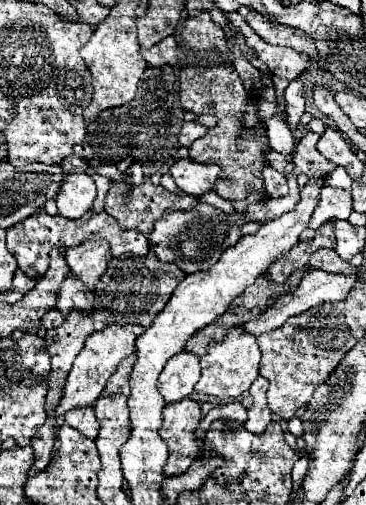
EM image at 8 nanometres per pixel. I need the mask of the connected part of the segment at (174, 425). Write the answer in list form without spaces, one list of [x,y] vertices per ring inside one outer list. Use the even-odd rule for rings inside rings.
[[[182,399],[164,407],[162,427],[158,433],[168,445],[168,463],[164,467],[166,477],[182,475],[192,465],[194,457],[198,457],[198,441],[194,431],[200,419],[200,403],[192,399]]]

